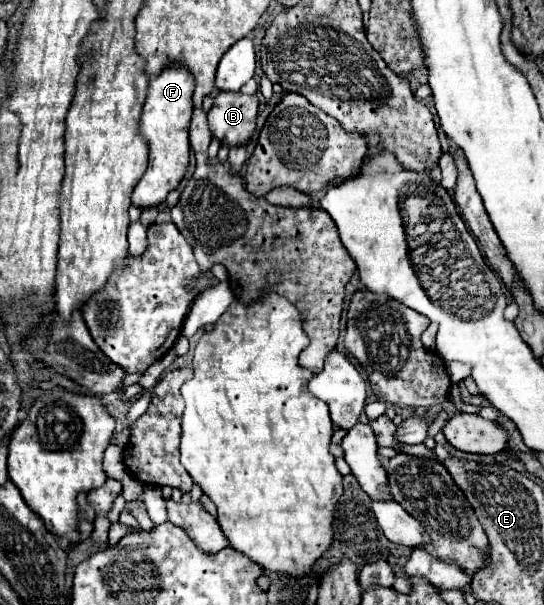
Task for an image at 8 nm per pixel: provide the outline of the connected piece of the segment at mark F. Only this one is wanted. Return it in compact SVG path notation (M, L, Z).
M167 65L157 77L149 81L147 101L141 115L141 133L149 141L149 167L135 185L133 205L145 209L167 199L169 191L177 189L189 165L189 123L193 117L193 89L195 79L183 65Z

